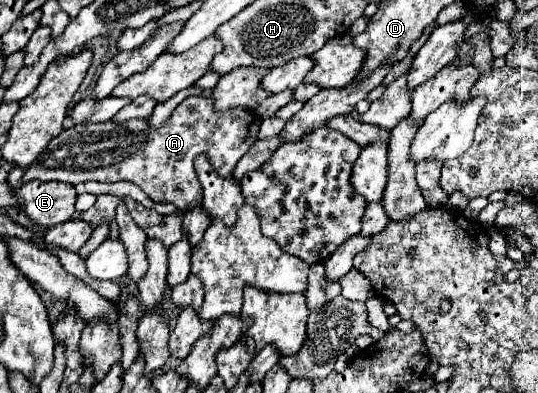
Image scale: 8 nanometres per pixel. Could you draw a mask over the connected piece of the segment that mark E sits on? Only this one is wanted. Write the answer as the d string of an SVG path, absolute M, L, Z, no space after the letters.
M28 182L16 192L18 208L34 226L52 228L74 216L76 190L62 182Z

